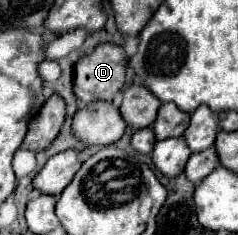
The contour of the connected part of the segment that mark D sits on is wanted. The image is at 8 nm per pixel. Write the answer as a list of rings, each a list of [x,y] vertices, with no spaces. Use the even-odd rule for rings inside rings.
[[[102,43],[76,63],[74,93],[82,105],[112,101],[126,83],[128,55],[116,43]]]

